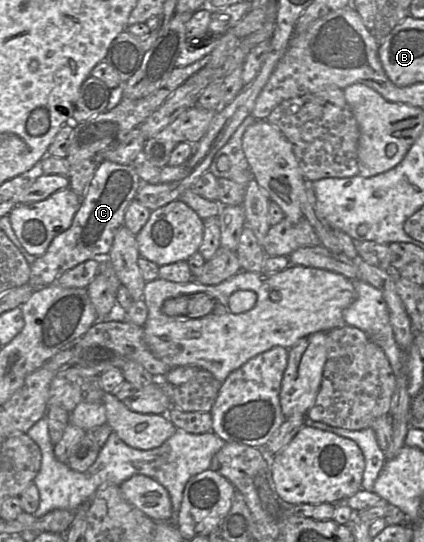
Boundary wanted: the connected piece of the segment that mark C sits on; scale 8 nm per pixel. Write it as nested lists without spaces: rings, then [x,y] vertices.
[[[102,161],[93,175],[71,226],[58,234],[47,251],[31,264],[29,284],[35,289],[46,287],[55,283],[63,273],[84,261],[106,258],[112,248],[117,230],[124,225],[126,209],[135,199],[140,186],[141,178],[134,164]]]

